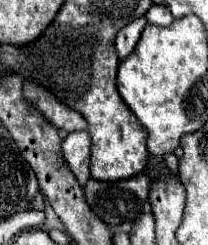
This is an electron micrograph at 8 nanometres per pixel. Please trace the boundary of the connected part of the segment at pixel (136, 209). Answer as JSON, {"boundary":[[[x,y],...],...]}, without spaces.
{"boundary":[[[146,173],[136,177],[104,183],[90,179],[84,187],[84,195],[92,211],[108,225],[120,225],[124,221],[134,221],[142,211],[148,197],[152,179]]]}

